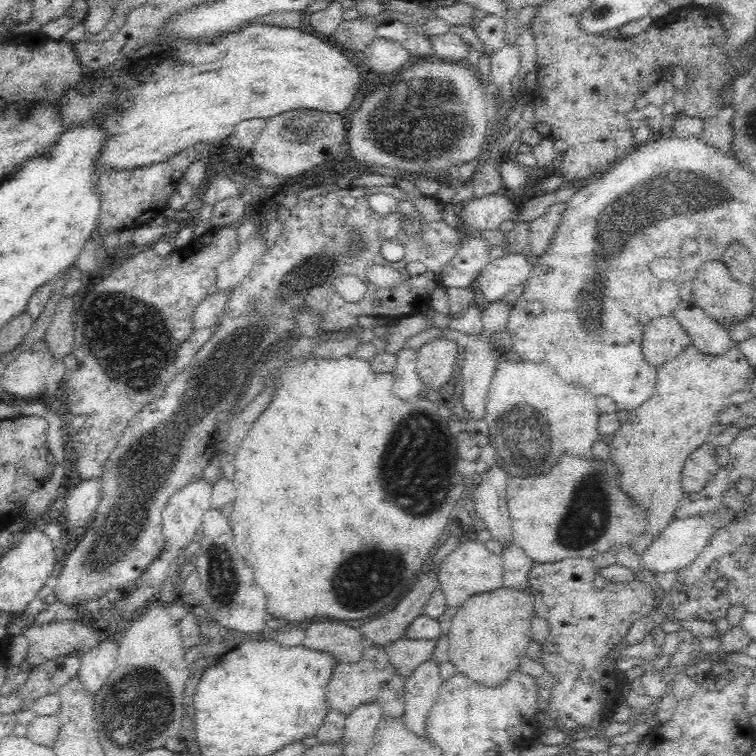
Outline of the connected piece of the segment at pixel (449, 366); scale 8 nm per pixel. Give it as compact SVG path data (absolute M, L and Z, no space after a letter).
M434 339L423 344L415 353L417 373L430 390L441 396L443 384L450 379L455 370L459 347L450 339Z

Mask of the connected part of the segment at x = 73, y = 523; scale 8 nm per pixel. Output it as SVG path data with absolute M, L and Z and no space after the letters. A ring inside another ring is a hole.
M99 477L90 480L82 480L76 488L65 493L65 527L74 530L79 526L87 526L93 512L100 502Z

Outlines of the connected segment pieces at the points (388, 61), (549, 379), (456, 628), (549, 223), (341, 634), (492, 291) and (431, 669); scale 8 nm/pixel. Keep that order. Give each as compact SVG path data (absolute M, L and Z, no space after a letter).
M379 35L362 53L368 68L381 75L401 70L410 57L407 50L398 44L395 38Z
M504 358L497 363L494 376L490 382L490 388L488 390L488 396L486 396L486 416L484 420L488 425L490 435L490 444L496 451L496 464L500 465L510 477L517 476L518 478L526 478L526 476L532 476L534 474L546 474L559 462L560 456L565 453L568 455L576 455L580 459L590 459L594 455L592 454L593 445L600 440L601 436L599 433L599 411L597 405L597 396L588 392L581 386L572 386L567 382L564 382L562 378L556 376L556 371L552 370L547 364L532 364L532 362L504 362Z
M498 588L492 592L474 594L468 598L446 626L449 640L449 661L455 672L483 684L498 686L508 674L519 668L531 640L531 620L534 618L534 592L529 588Z
M565 202L553 204L542 216L530 222L527 242L535 256L539 257L548 250L553 235L562 220L564 210L566 210Z
M330 620L312 622L304 632L302 645L330 653L339 662L358 662L362 658L362 650L367 645L358 629Z
M506 252L501 258L490 260L476 278L479 301L498 302L508 292L525 283L531 275L528 258L521 253Z
M432 657L420 664L405 679L403 723L412 732L424 736L428 714L436 704L443 683L440 679L439 665Z

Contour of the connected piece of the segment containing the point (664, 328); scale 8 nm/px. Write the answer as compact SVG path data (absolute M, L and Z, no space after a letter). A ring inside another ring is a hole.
M660 316L648 321L643 330L642 355L648 363L660 366L692 343L680 321L670 316Z

